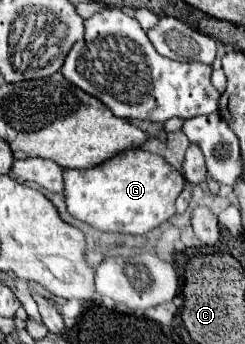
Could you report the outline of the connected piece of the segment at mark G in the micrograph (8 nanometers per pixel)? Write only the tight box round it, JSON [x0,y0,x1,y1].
[64,149,184,235]

